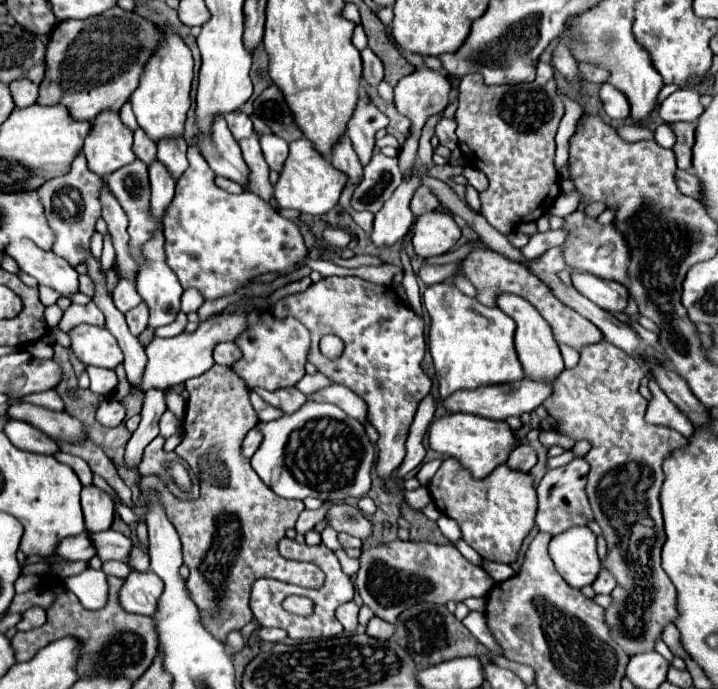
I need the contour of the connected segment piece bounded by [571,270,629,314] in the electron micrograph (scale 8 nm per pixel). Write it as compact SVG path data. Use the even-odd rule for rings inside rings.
M571 270L571 280L575 284L575 288L587 296L591 302L599 304L599 308L607 310L607 312L623 312L627 308L627 288L623 288L619 282L611 282L611 280L603 280L591 274L579 274Z

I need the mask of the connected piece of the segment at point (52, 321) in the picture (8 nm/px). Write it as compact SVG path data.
M53 304L53 306L49 306L49 308L45 310L45 320L47 320L49 328L57 326L57 324L61 322L61 316L63 316L63 312L61 312L61 308L59 308L57 304Z

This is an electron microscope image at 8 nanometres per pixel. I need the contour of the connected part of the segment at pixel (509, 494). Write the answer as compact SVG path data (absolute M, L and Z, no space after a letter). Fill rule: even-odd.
M445 458L427 488L439 512L459 524L463 540L485 560L501 564L513 564L517 560L523 540L535 526L533 520L537 514L537 494L531 474L501 464L487 478L475 480L457 460Z

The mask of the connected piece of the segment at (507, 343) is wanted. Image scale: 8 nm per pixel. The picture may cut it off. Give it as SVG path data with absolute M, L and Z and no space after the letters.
M445 282L433 284L423 292L423 306L431 316L429 352L433 356L439 394L443 398L455 390L475 390L479 386L523 380L523 368L513 346L515 322L505 312L483 306Z

